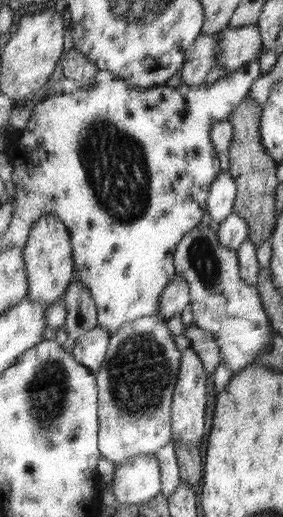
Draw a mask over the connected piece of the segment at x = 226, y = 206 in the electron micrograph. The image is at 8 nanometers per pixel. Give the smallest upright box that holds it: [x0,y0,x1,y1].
[207,170,237,223]

